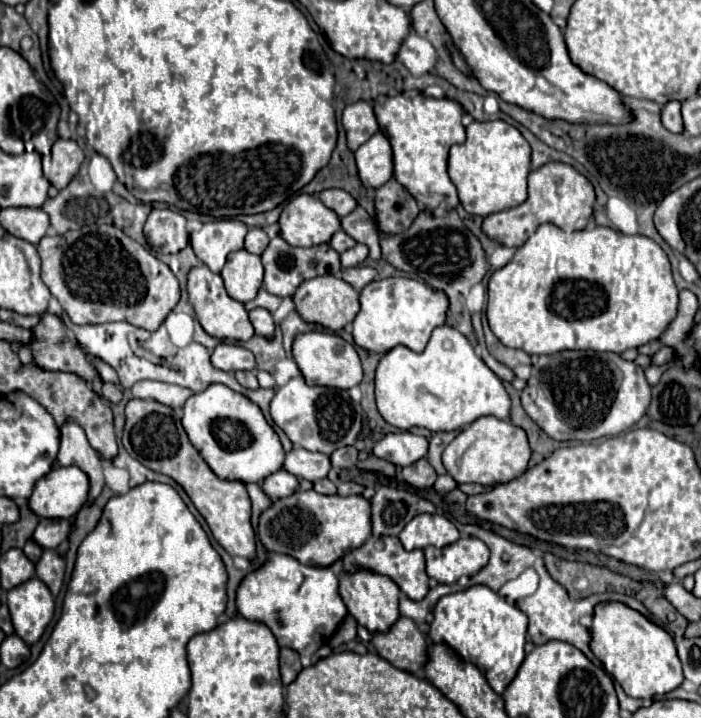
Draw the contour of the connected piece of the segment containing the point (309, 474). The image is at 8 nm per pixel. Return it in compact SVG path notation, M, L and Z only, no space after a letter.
M293 448L285 456L283 468L297 478L305 478L309 482L319 482L327 478L327 472L331 470L331 462L327 454L321 452L309 452L305 448Z

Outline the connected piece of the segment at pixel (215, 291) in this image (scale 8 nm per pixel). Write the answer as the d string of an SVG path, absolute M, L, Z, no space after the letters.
M205 264L195 266L189 272L187 292L189 292L189 302L191 302L191 306L193 306L195 314L197 314L197 320L199 320L199 324L203 326L203 330L209 336L215 336L215 338L221 338L221 340L249 340L255 334L255 330L253 330L251 322L249 322L245 306L241 302L233 300L225 292L221 276L213 274Z

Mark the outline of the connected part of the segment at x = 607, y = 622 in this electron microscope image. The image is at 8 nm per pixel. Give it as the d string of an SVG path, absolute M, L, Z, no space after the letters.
M621 602L597 604L591 628L591 650L603 662L605 670L621 684L627 696L663 696L679 688L683 682L681 660L677 656L671 634Z

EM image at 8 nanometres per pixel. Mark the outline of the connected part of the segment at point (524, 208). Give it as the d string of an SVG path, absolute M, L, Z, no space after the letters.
M549 162L541 166L539 170L533 170L527 182L529 182L529 198L521 206L509 208L509 210L503 210L503 212L497 212L485 218L483 232L489 238L505 246L519 248L545 222L555 224L561 230L565 228L583 230L587 226L587 220L593 214L595 192L593 192L591 182L585 176L581 176L573 166L561 164L561 162Z

